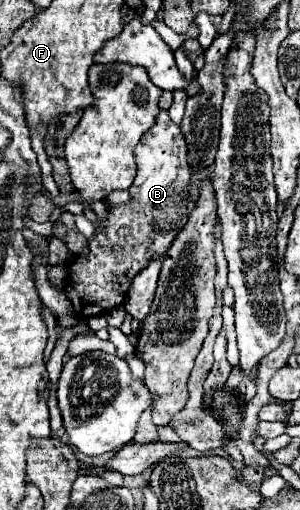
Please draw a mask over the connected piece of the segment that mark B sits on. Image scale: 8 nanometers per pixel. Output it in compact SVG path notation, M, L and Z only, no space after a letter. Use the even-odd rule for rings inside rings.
M167 110L159 112L155 126L151 126L151 130L139 140L139 146L135 146L135 160L137 176L129 188L133 196L131 202L117 206L105 202L109 210L109 218L103 222L105 232L97 228L95 240L89 242L89 254L77 256L75 264L69 266L65 292L79 318L97 316L121 306L133 276L143 270L151 258L163 256L169 250L175 234L183 228L195 206L187 190L191 178L187 142ZM101 234L105 238L101 238Z

